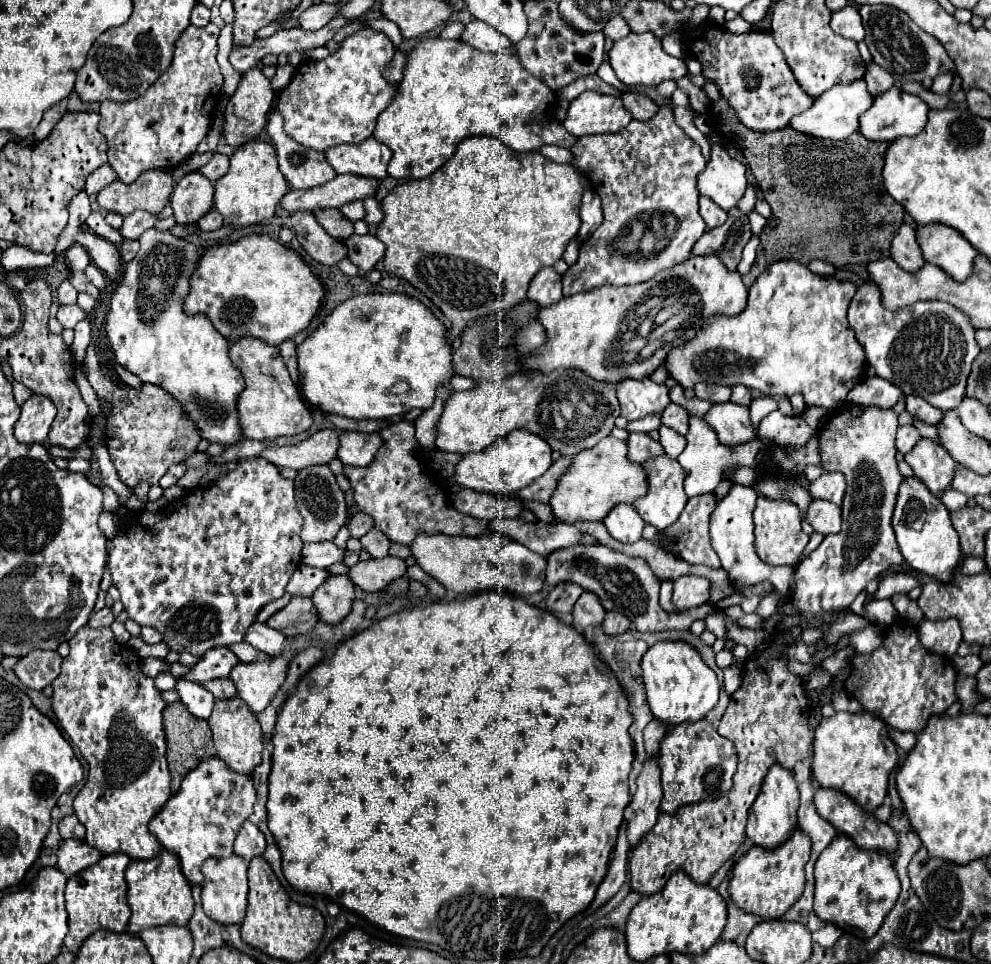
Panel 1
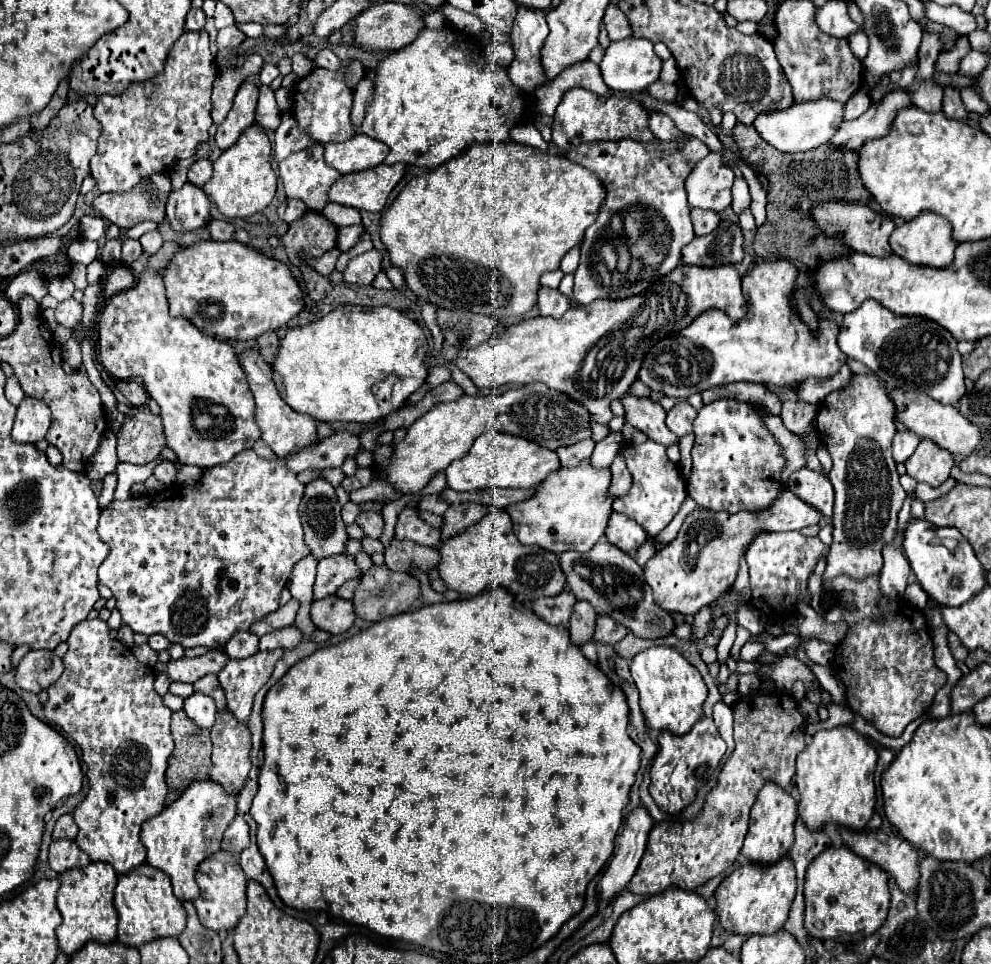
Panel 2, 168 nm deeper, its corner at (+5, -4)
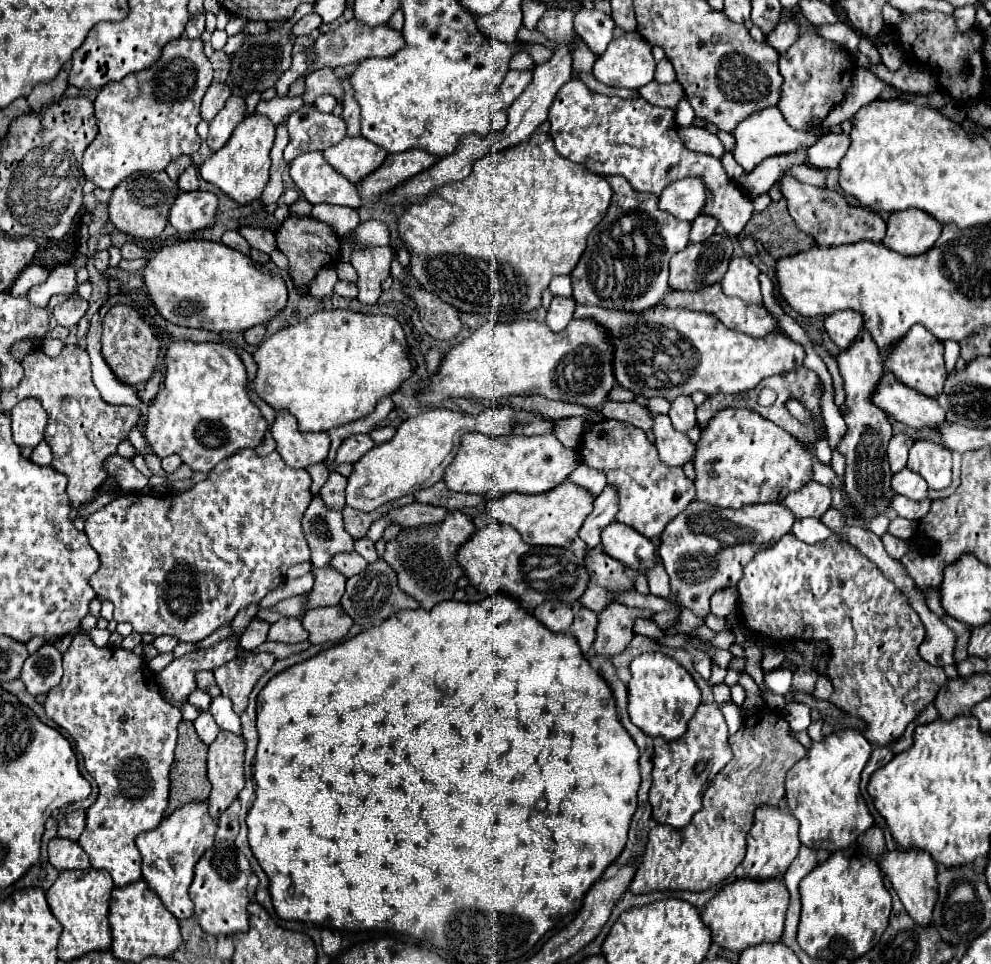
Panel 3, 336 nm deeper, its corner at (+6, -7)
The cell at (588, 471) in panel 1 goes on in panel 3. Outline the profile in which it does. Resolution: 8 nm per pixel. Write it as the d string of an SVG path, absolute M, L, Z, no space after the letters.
M566 479L562 481L562 485L542 495L510 493L500 499L491 499L486 502L485 510L494 521L512 525L520 533L522 541L526 541L528 545L562 547L562 549L570 549L570 553L580 553L586 551L586 543L578 537L578 531L584 519L590 515L592 503L594 503L594 495L586 487L580 487L574 481Z

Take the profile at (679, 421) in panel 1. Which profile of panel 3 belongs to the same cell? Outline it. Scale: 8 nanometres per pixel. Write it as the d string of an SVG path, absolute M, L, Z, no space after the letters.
M678 397L672 401L672 407L668 411L670 419L672 419L672 425L676 431L682 431L686 433L690 427L696 427L696 407L692 403L690 397Z

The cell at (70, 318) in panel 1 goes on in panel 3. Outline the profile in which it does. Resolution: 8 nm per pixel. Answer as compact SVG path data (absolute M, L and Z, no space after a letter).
M74 295L74 297L70 297L68 301L64 301L62 305L58 305L54 309L54 317L56 317L58 325L62 325L62 327L74 327L86 315L88 307L90 307L88 301L84 301L80 295Z

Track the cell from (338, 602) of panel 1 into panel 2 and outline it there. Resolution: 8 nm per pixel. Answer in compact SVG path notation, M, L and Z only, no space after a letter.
M337 596L321 598L311 604L311 622L329 634L343 634L355 622L355 612L349 600Z

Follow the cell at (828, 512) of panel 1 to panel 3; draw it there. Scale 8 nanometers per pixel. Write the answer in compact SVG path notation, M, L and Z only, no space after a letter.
M692 501L660 535L660 557L664 559L666 573L670 577L670 591L678 597L678 605L690 609L696 617L706 617L710 613L710 597L718 589L728 589L730 585L738 585L742 579L742 569L754 557L756 549L774 545L784 533L788 533L794 525L794 515L782 503L760 503L760 505L746 505L742 509L724 509L714 507L708 503Z

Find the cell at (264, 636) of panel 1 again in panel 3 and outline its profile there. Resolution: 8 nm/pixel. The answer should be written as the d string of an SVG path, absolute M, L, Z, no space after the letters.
M282 617L280 621L276 621L270 631L268 631L268 641L278 641L278 643L300 643L300 641L306 641L308 639L308 633L306 629L302 627L300 619L286 619Z

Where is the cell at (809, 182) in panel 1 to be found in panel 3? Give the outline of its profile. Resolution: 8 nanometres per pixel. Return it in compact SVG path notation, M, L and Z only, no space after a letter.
M786 197L770 203L762 213L758 213L758 217L752 217L738 239L742 239L746 233L752 233L754 239L760 241L774 259L792 257L816 245L810 235L804 235L794 225L786 209Z

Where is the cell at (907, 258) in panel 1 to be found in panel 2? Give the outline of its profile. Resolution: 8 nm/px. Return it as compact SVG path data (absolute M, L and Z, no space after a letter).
M817 200L811 206L809 216L813 218L815 226L819 230L823 230L825 234L829 234L829 236L843 234L841 242L845 246L851 246L851 250L865 252L871 256L881 256L881 258L891 254L889 234L895 230L895 222L889 216L885 216L885 214L881 214L869 206L861 206L861 204L847 202L847 200Z

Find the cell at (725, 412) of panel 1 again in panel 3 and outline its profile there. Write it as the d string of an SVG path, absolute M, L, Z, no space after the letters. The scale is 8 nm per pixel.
M734 407L720 409L708 425L700 429L694 471L696 501L730 509L740 509L742 505L752 503L782 501L786 493L800 489L812 479L810 455L796 437L752 409Z

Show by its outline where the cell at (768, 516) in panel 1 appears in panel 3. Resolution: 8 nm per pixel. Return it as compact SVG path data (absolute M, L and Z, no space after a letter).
M792 533L782 535L780 541L760 549L746 565L744 577L738 583L738 595L742 621L756 635L768 635L776 643L786 643L790 639L828 641L830 657L826 677L834 685L834 693L828 701L844 713L864 719L868 725L864 737L872 745L890 745L898 741L908 723L934 701L938 689L948 681L942 667L930 665L918 653L918 647L926 639L926 627L918 613L870 559L844 541L830 537L808 545L798 541Z

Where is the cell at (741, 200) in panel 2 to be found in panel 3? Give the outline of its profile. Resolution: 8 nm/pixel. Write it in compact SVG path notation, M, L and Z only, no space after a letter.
M766 107L758 113L752 113L746 121L742 121L732 131L732 135L736 137L736 147L734 147L732 155L734 155L736 163L742 165L744 173L750 173L758 163L762 163L770 155L784 155L784 153L792 153L792 151L798 151L802 147L814 145L822 137L822 121L812 121L810 129L796 131L790 125L786 125L778 107Z

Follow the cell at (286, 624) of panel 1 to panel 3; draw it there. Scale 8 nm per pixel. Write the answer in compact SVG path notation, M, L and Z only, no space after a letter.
M254 617L254 619L250 621L250 625L246 627L246 631L242 633L242 637L240 637L242 649L252 651L252 649L256 649L258 645L262 645L262 643L266 641L268 629L270 629L270 623L268 623L268 621L258 621L258 617Z

